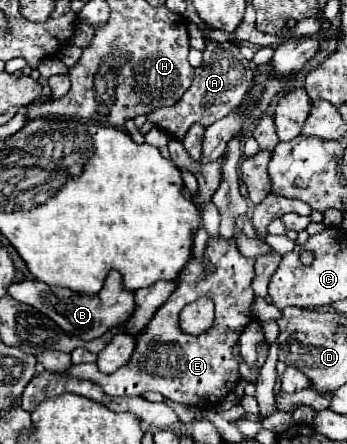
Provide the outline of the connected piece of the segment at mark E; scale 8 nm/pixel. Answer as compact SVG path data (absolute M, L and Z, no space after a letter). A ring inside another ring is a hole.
M210 238L206 246L206 258L214 264L214 272L204 274L200 260L190 260L180 280L176 280L176 290L156 310L148 326L140 334L136 334L136 350L128 364L124 364L114 374L98 372L96 364L72 364L64 374L90 380L102 386L108 396L142 396L144 392L154 390L160 392L164 398L180 404L196 408L216 406L218 400L230 394L240 380L238 360L232 356L232 346L238 342L240 332L252 322L248 310L254 302L254 294L250 288L250 282L254 278L254 260L240 256L234 238ZM202 296L214 302L216 318L212 328L198 336L192 336L180 330L176 314L180 316L180 310L186 304Z

